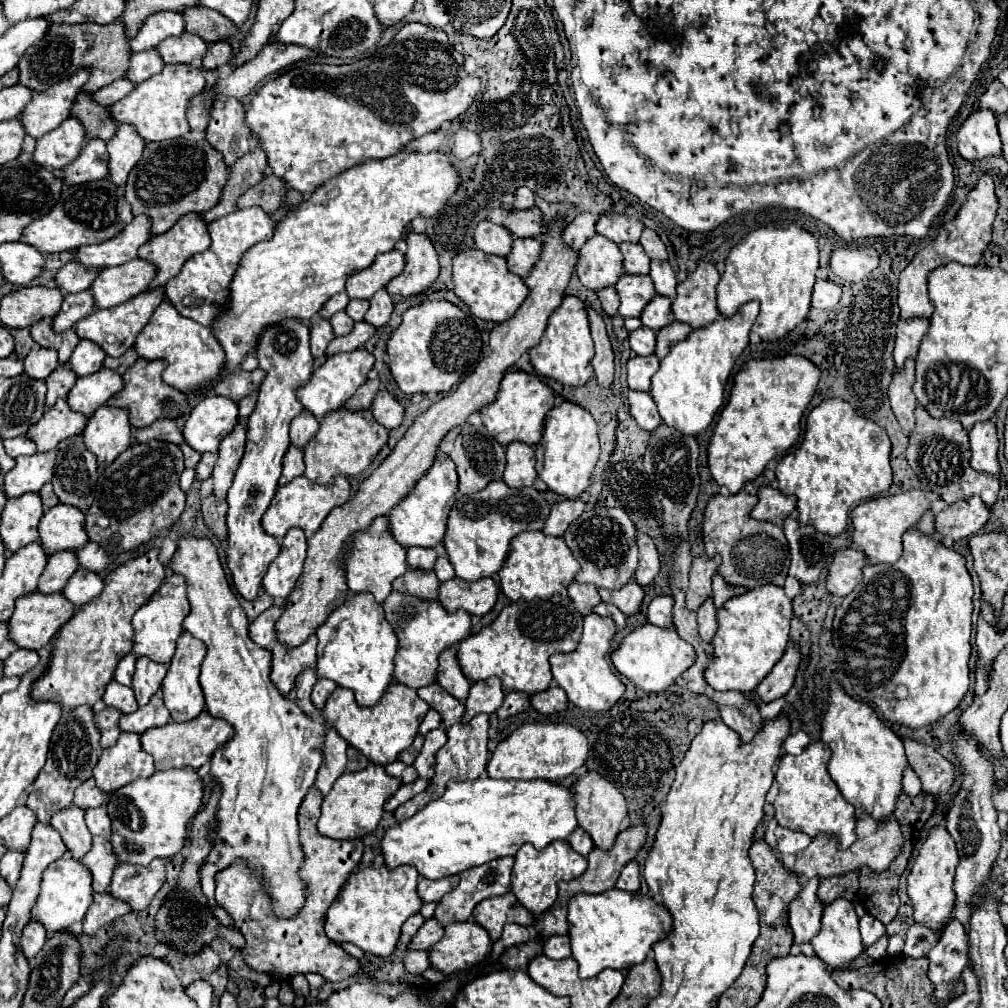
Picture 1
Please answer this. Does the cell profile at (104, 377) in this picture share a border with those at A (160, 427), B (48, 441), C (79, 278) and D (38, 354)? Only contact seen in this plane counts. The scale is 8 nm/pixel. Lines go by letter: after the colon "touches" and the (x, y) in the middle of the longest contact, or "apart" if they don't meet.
A: apart
B: touches (74, 410)
C: apart
D: apart

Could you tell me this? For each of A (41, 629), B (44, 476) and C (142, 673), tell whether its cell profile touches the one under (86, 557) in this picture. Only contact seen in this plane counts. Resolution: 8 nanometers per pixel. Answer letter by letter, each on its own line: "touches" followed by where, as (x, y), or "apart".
A: apart
B: apart
C: apart

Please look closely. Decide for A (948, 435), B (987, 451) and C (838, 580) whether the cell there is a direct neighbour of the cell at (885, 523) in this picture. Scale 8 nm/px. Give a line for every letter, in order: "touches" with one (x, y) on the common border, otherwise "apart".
A: touches (932, 491)
B: apart
C: touches (862, 554)

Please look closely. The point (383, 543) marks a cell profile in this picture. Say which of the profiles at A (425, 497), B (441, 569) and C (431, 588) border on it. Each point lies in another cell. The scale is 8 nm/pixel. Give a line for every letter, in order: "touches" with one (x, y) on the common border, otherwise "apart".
A: touches (393, 535)
B: apart
C: touches (397, 577)

